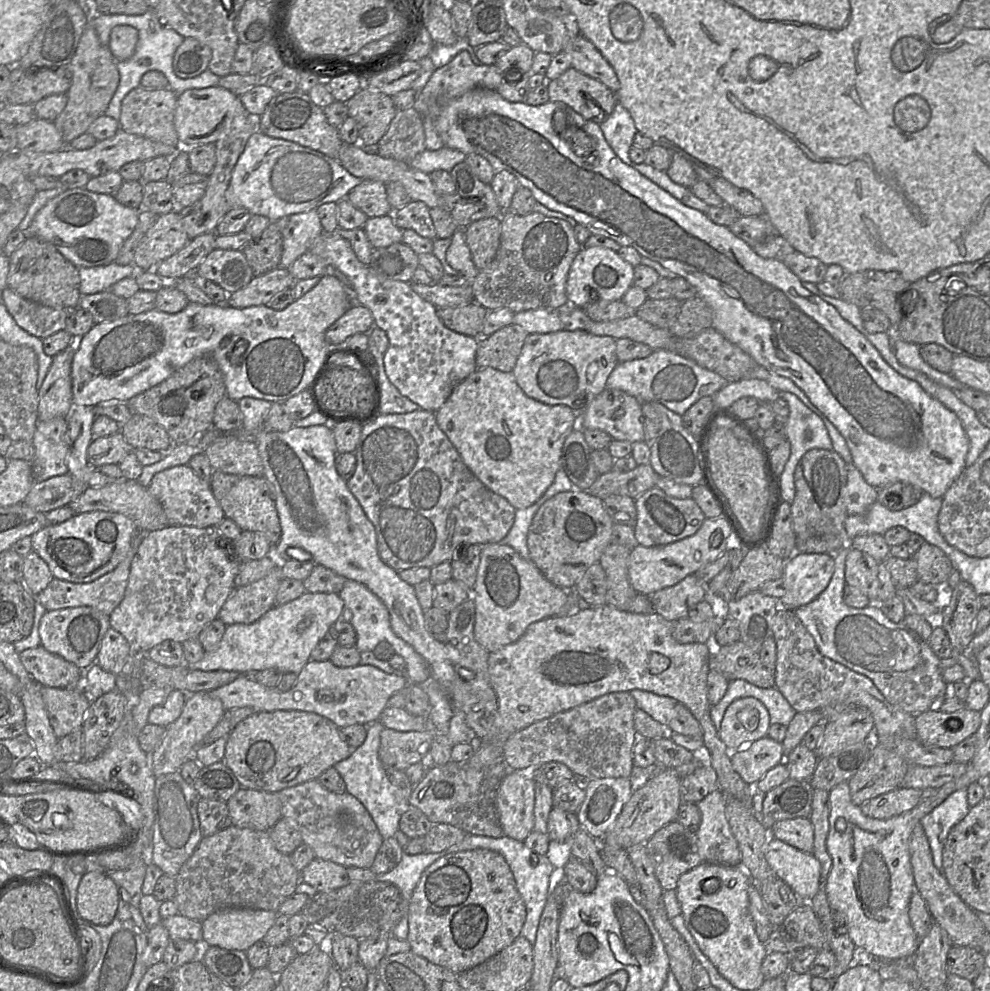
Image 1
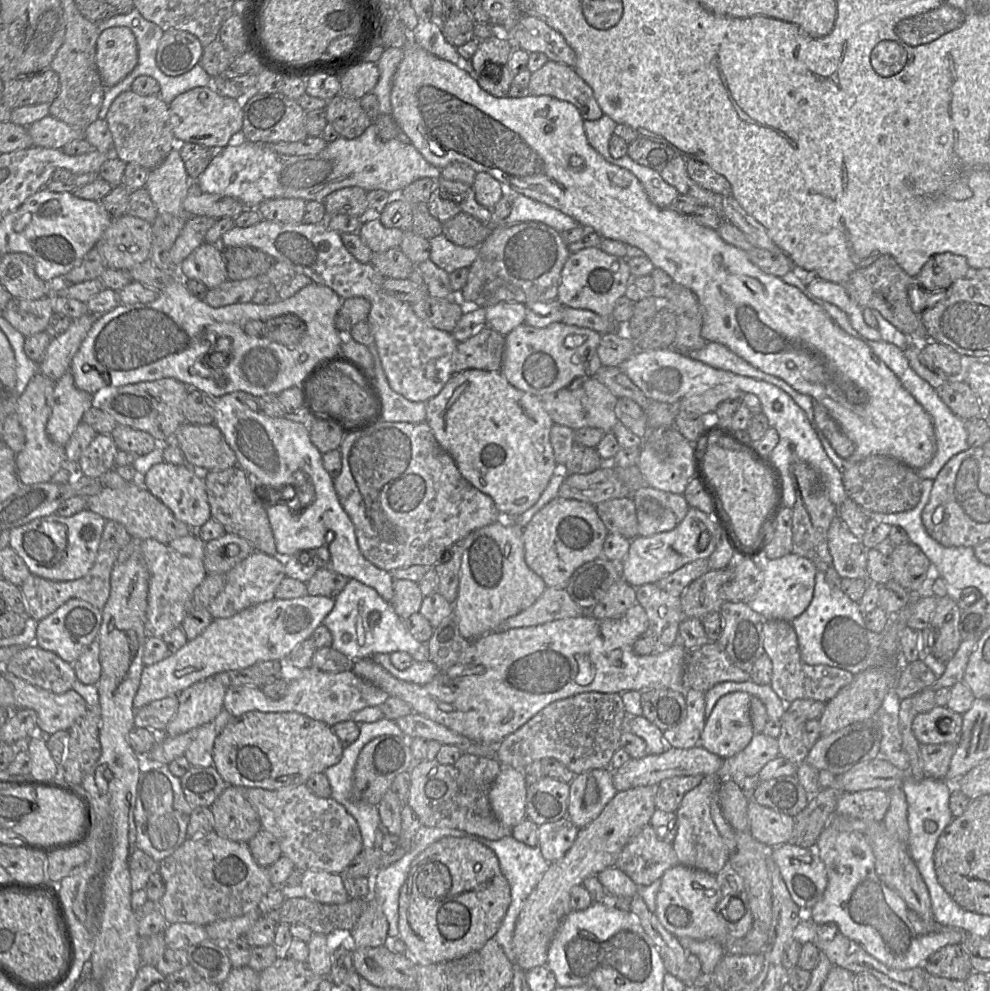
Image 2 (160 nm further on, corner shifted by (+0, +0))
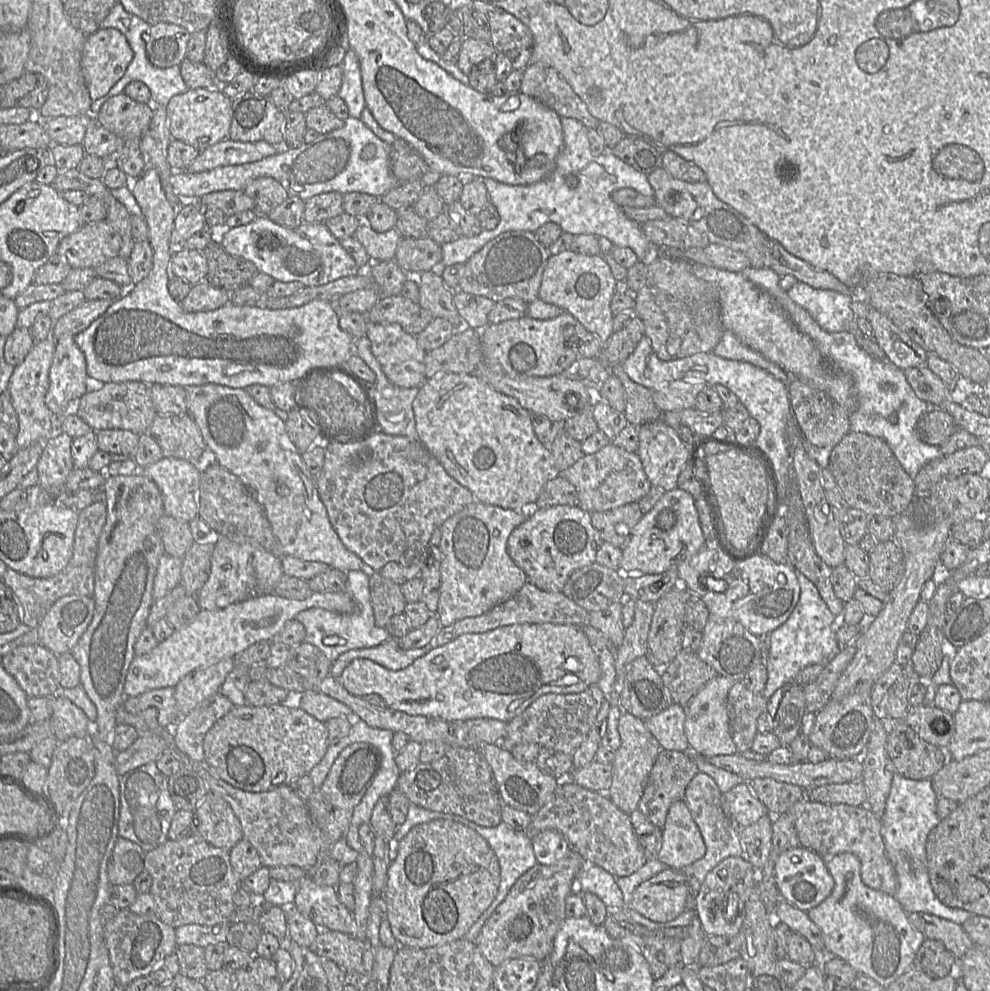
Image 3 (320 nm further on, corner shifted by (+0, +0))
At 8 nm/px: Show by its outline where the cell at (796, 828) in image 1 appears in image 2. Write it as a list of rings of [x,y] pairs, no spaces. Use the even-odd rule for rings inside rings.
[[[749,800],[748,818],[749,832],[757,841],[771,848],[790,842],[794,826],[792,816]]]

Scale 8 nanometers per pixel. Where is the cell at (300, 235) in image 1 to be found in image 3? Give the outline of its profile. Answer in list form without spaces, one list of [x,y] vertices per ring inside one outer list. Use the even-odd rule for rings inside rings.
[[[260,177],[250,181],[244,192],[253,199],[258,215],[268,215],[288,196],[288,192],[274,178]]]

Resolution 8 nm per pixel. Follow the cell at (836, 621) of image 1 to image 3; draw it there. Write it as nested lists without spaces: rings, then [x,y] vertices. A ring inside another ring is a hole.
[[[797,573],[800,584],[800,597],[788,619],[770,633],[770,647],[762,662],[767,669],[767,682],[761,694],[769,700],[784,684],[805,667],[826,664],[841,650],[836,639],[836,626],[839,618],[834,616],[821,598],[818,589],[805,575]]]

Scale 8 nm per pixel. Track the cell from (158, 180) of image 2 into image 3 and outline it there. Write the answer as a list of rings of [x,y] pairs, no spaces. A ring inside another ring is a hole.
[[[149,167],[139,178],[129,178],[126,187],[134,195],[146,221],[153,249],[153,265],[145,279],[126,289],[104,314],[75,335],[75,342],[85,355],[87,375],[93,384],[137,381],[181,387],[217,384],[246,389],[259,384],[270,388],[278,383],[294,382],[311,368],[347,366],[347,360],[354,352],[355,340],[340,328],[336,302],[317,299],[284,309],[227,303],[211,311],[186,312],[168,290],[170,261],[174,252],[171,233],[178,210],[167,199],[159,173],[153,167]]]

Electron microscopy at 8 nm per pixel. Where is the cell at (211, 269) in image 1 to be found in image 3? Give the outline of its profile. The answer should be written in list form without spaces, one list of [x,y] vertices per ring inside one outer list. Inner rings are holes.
[[[177,248],[171,257],[170,270],[173,275],[195,285],[205,282],[208,265],[202,251]]]

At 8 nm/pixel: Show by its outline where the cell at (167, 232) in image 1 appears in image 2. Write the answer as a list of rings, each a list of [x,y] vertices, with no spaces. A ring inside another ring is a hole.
[[[125,214],[112,221],[94,248],[100,253],[107,269],[130,270],[150,258],[152,250],[152,223]]]

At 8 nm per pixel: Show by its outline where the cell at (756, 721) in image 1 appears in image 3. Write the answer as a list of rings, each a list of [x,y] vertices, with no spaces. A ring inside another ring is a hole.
[[[718,675],[703,686],[684,706],[684,732],[690,750],[693,753],[700,754],[703,757],[738,753],[736,745],[731,737],[726,707],[728,692],[737,681],[738,680],[731,680],[727,677]]]

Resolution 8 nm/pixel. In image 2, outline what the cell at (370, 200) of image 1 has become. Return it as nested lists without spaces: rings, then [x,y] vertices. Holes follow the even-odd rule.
[[[346,187],[330,193],[323,200],[327,216],[345,214],[360,217],[368,209],[366,194],[367,191],[361,187]]]

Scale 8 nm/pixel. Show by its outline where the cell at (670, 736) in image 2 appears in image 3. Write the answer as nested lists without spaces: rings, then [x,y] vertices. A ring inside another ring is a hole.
[[[672,703],[659,714],[644,721],[662,749],[687,752],[690,750],[684,732],[684,706]]]

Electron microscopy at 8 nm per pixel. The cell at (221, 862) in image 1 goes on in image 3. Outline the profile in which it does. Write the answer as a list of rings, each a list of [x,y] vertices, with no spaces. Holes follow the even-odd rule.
[[[194,834],[181,840],[167,840],[164,844],[145,855],[145,870],[152,877],[150,894],[155,902],[155,914],[164,923],[177,928],[186,924],[213,926],[219,923],[232,923],[232,915],[237,909],[233,896],[240,887],[235,875],[229,851],[210,845],[201,835]]]

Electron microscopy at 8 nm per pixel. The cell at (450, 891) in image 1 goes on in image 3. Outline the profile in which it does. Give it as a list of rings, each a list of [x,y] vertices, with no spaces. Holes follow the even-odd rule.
[[[431,820],[414,826],[404,838],[398,842],[396,858],[390,863],[387,871],[387,882],[384,889],[387,919],[392,934],[401,945],[415,948],[429,948],[462,939],[482,913],[491,905],[497,895],[500,884],[500,866],[496,855],[488,842],[475,830],[452,820]]]

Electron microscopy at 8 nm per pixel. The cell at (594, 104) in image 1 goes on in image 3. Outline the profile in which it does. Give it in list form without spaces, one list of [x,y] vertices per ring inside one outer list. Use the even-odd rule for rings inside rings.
[[[530,62],[523,69],[520,91],[552,109],[560,117],[577,119],[589,129],[596,129],[600,123],[563,77],[544,63]]]

